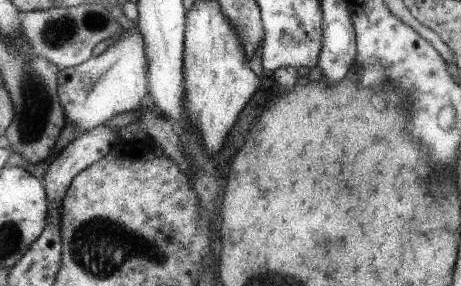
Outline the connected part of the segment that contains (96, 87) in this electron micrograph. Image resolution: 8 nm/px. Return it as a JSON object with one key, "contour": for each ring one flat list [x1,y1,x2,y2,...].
{"contour":[[137,24,134,30,124,30,123,35,101,56,90,58,83,64,63,69,58,73,59,98,63,102,68,123,73,127,76,135,96,129,118,114,138,111,147,103,147,93,147,56,143,36,139,34]]}

